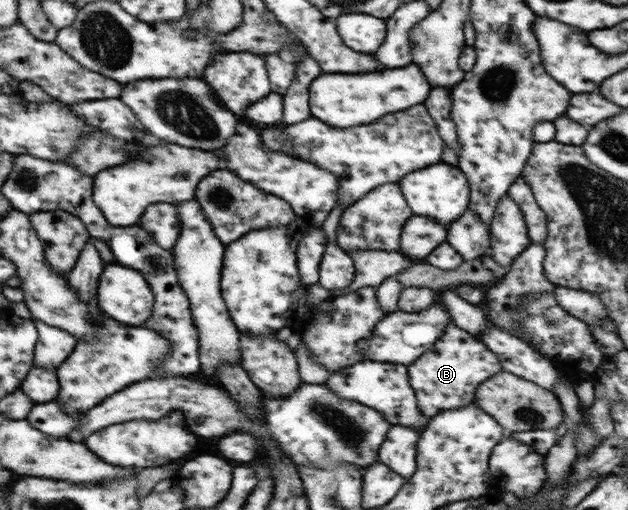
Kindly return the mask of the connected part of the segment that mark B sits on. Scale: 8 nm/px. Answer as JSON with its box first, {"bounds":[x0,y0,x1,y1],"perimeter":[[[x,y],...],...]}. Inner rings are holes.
{"bounds":[408,322,501,418],"perimeter":[[[449,322],[443,336],[437,340],[432,350],[424,354],[408,367],[410,386],[415,391],[419,411],[431,418],[447,410],[456,410],[474,402],[475,390],[489,376],[501,373],[501,362],[481,340],[463,332],[457,324]]]}

